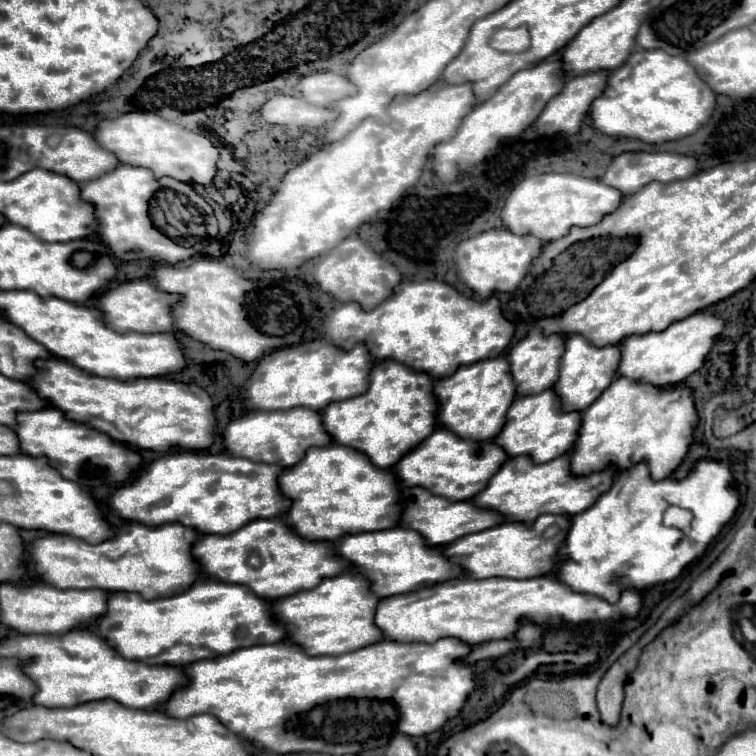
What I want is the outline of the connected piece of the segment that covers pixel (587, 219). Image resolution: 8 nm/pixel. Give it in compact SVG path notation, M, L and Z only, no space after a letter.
M537 174L523 178L507 196L501 210L501 220L513 234L533 234L541 242L563 238L571 226L593 226L607 214L617 210L621 192L595 178L575 174Z

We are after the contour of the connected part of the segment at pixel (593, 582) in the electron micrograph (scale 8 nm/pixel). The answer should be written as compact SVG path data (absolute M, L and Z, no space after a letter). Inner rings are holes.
M701 460L685 480L665 478L659 482L653 482L649 478L649 470L645 464L637 464L631 470L619 472L613 486L605 494L601 494L593 506L571 518L571 528L559 548L559 558L553 572L559 582L565 582L565 586L569 586L571 590L605 598L605 602L617 602L617 598L621 598L621 586L637 586L637 590L647 590L655 584L675 580L689 562L705 552L709 542L733 518L737 506L739 494L733 488L729 466L721 462ZM669 506L679 506L695 514L689 534L683 534L679 528L669 528L663 524L663 514Z

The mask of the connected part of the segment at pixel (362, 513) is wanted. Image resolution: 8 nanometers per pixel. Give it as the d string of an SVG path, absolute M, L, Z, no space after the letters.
M347 446L309 448L297 466L281 472L277 484L281 494L291 500L285 522L297 534L305 534L305 538L335 542L347 534L393 528L401 516L401 496L395 476L389 470L379 470L367 456Z

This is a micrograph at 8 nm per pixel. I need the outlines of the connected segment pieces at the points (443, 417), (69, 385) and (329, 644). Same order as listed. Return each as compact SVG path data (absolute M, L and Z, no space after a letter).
M507 358L477 362L473 366L461 366L457 374L437 380L433 394L437 394L437 424L451 430L465 440L491 440L501 432L507 408L515 398L515 384L509 374Z
M61 358L37 360L35 368L37 374L31 378L31 386L39 398L59 408L65 418L105 432L117 442L155 452L165 452L171 446L205 450L213 444L213 402L209 394L195 384L165 378L137 378L127 382L99 378L81 372Z
M345 570L337 578L325 578L313 590L275 600L273 610L277 610L281 626L289 630L289 642L305 646L309 654L345 654L381 640L379 628L373 624L377 602L379 598L371 594L369 582L357 570Z

